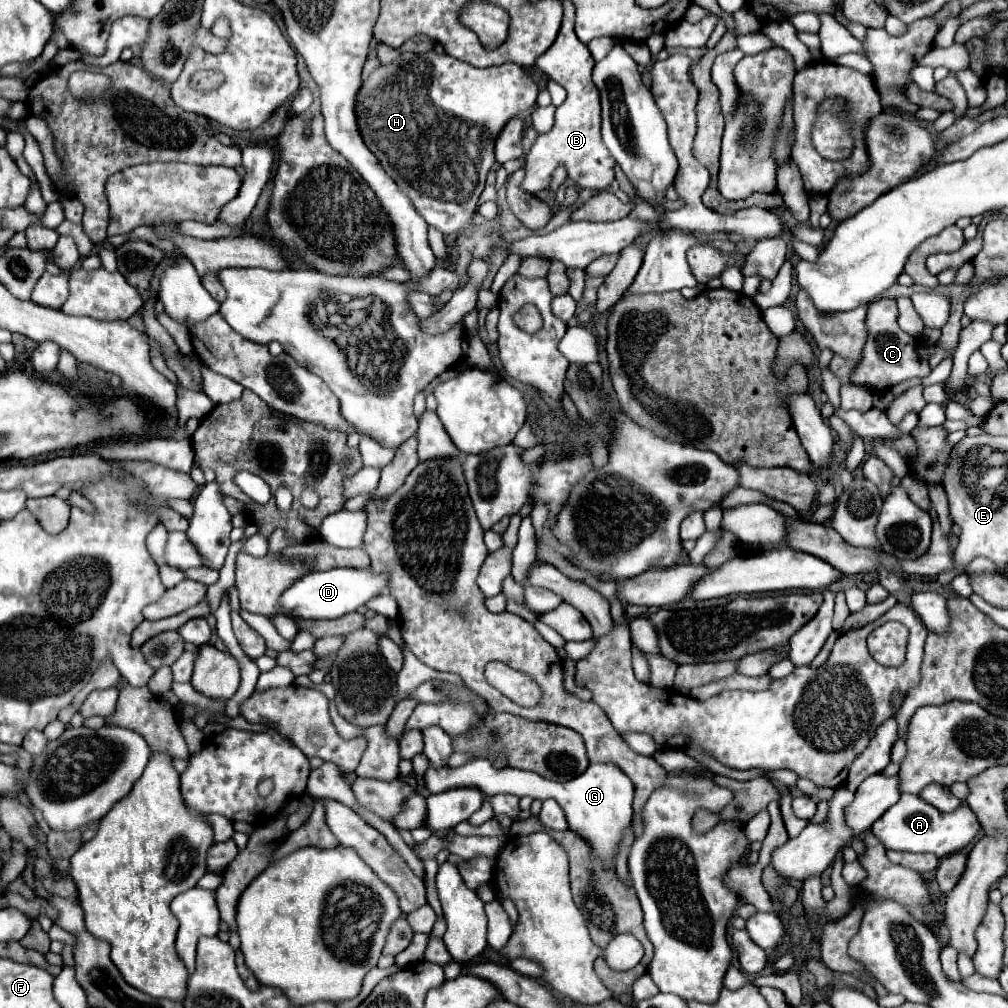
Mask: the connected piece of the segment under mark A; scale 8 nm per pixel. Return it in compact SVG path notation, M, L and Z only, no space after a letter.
M902 793L900 801L892 805L874 825L872 833L880 839L886 849L894 851L910 851L910 853L934 853L938 859L946 855L954 855L972 845L976 835L982 831L978 819L974 817L968 805L960 805L952 813L942 813L922 801L918 795Z

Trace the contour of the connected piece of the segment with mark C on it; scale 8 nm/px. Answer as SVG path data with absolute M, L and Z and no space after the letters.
M882 299L868 307L868 337L862 349L862 359L856 365L850 383L864 385L868 389L874 389L876 393L884 393L890 387L908 381L908 379L922 379L932 369L928 365L928 359L918 355L920 339L908 335L898 327L898 307L894 299Z

